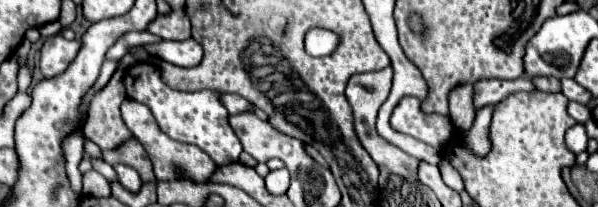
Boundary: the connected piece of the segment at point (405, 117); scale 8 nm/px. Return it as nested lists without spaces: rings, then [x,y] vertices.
[[[404,96],[390,116],[390,126],[396,132],[408,134],[416,140],[422,140],[436,150],[442,150],[444,144],[454,136],[454,124],[438,114],[422,114],[420,102],[412,96]]]

